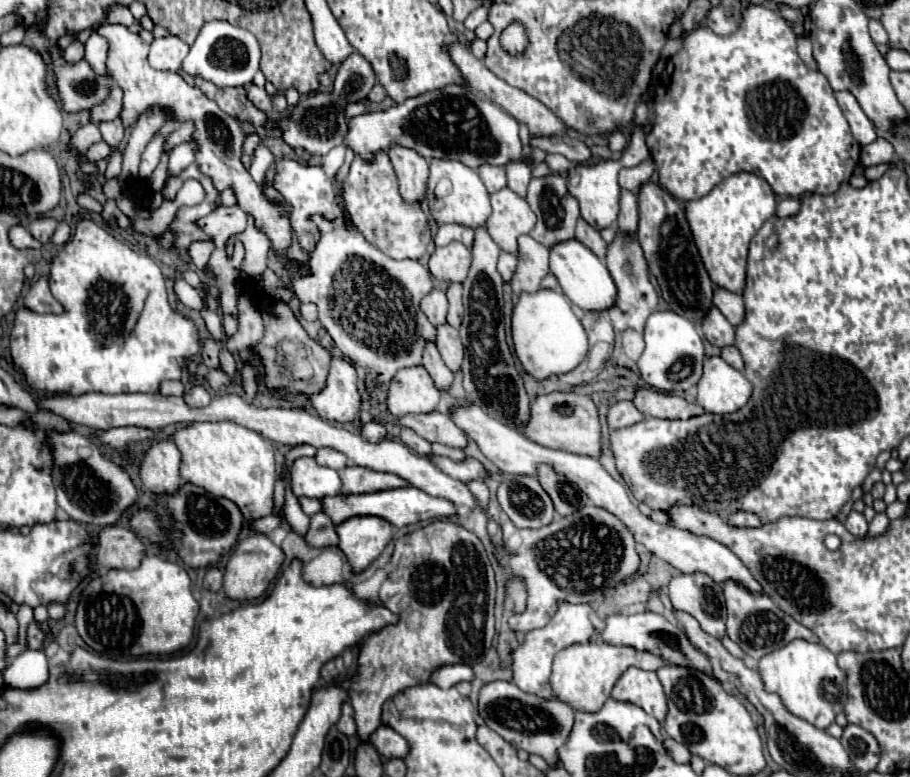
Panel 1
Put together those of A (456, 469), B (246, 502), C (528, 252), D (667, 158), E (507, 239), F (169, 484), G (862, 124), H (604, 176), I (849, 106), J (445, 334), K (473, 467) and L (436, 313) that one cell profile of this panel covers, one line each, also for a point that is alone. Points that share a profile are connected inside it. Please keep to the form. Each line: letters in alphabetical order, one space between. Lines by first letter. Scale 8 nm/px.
A K
B
C
D
E
F
G I
H
J
L

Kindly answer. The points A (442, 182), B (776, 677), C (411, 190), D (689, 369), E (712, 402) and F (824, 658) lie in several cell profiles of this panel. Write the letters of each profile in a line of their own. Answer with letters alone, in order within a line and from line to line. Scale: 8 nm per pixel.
A
B F
C
D
E

